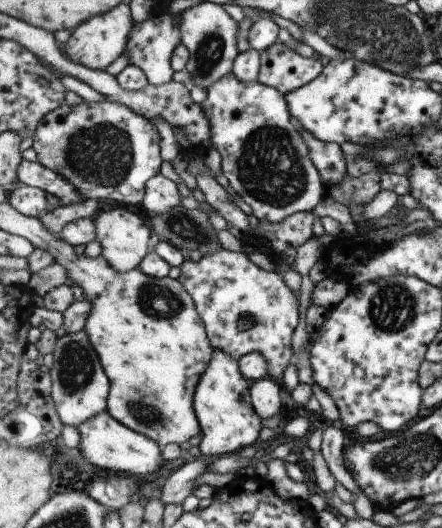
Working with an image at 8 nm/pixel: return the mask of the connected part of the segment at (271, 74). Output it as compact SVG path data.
M281 42L262 53L262 58L259 81L280 90L286 97L318 79L326 67L320 57L308 59Z

